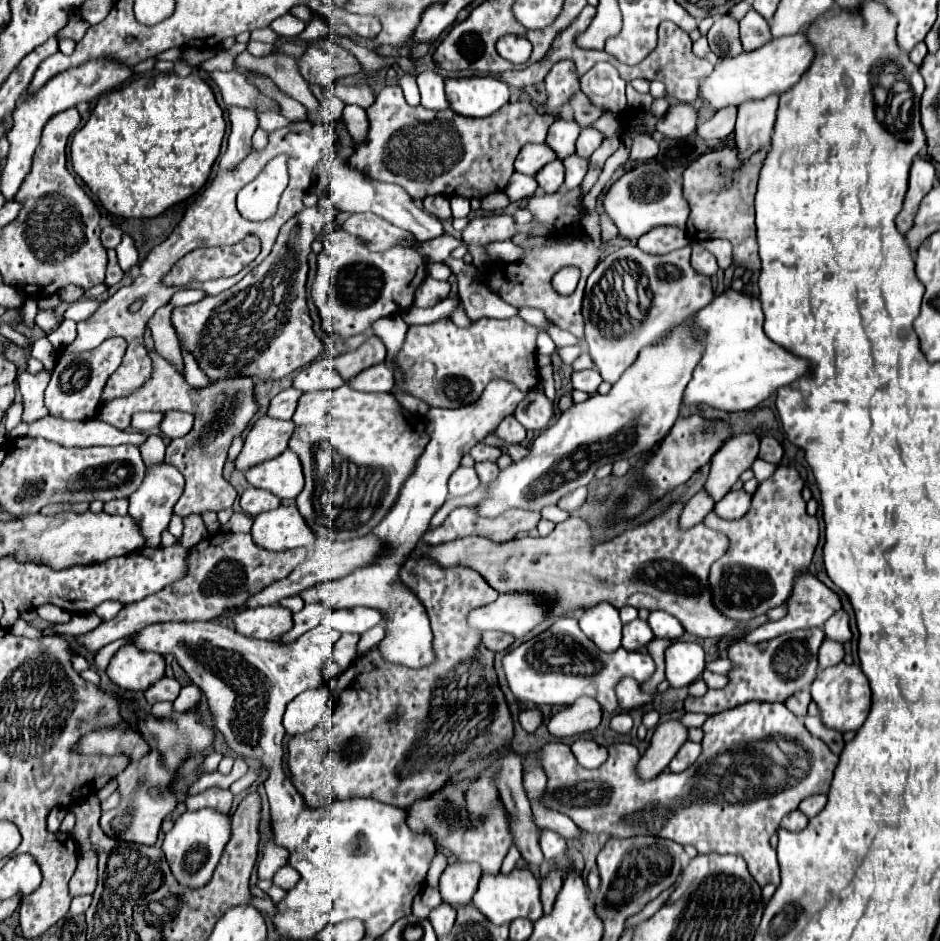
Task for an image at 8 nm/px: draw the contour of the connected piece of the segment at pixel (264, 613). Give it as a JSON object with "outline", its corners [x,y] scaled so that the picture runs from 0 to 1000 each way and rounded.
{"outline":[[[285,643],[285,645],[268,645],[249,654],[249,668],[268,679],[283,679],[294,681],[300,673],[309,671],[311,666],[311,651],[304,649],[300,643]]]}

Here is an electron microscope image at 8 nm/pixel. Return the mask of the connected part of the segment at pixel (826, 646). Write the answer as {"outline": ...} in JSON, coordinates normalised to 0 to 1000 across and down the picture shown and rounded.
{"outline":[[[879,677],[874,681],[874,688],[872,688],[872,711],[879,711],[879,709],[885,709],[885,707],[894,705],[896,698],[898,698],[896,683],[885,681],[885,679]]]}

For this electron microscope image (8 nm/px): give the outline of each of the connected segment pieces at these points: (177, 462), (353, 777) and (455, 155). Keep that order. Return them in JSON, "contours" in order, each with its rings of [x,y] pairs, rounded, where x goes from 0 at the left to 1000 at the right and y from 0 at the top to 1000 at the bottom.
{"contours":[[[[157,373],[157,377],[162,382],[160,403],[136,422],[126,422],[113,428],[113,433],[106,435],[104,445],[111,445],[113,450],[126,456],[136,456],[140,439],[147,439],[147,437],[185,436],[206,441],[206,454],[202,456],[202,460],[181,469],[177,475],[177,492],[187,496],[198,509],[196,524],[185,537],[185,545],[189,549],[200,549],[204,545],[211,545],[211,547],[219,543],[232,545],[236,541],[247,539],[251,530],[251,520],[236,507],[236,496],[240,492],[240,484],[249,464],[257,462],[257,458],[264,454],[266,445],[274,437],[274,428],[270,422],[270,403],[249,401],[249,403],[226,405],[221,411],[215,411],[215,413],[202,411],[185,386],[181,386],[166,373]]],[[[434,594],[426,605],[426,615],[443,630],[443,634],[455,649],[462,673],[462,705],[447,711],[434,711],[430,707],[404,700],[402,688],[396,688],[389,694],[381,696],[377,705],[360,719],[360,751],[353,766],[343,766],[332,777],[313,781],[309,785],[304,807],[304,813],[311,821],[309,830],[321,845],[326,858],[332,860],[347,858],[357,849],[364,851],[377,847],[400,849],[404,853],[434,860],[436,853],[445,849],[455,849],[472,832],[483,830],[491,819],[502,815],[504,809],[528,804],[526,815],[530,815],[530,819],[526,819],[526,832],[540,862],[545,894],[564,919],[574,919],[577,904],[572,900],[572,879],[568,875],[564,851],[555,836],[555,804],[553,800],[540,796],[540,790],[547,781],[547,766],[538,741],[530,728],[526,692],[513,685],[511,671],[498,666],[496,660],[500,649],[523,641],[530,630],[519,620],[515,620],[515,615],[506,607],[500,607],[496,603],[472,605],[455,594]]],[[[411,90],[400,107],[389,116],[391,124],[391,143],[385,152],[377,152],[377,165],[370,167],[372,175],[409,194],[419,194],[430,199],[438,211],[451,211],[455,207],[491,207],[491,209],[517,209],[526,205],[526,184],[528,184],[528,203],[534,203],[540,197],[543,186],[547,184],[547,169],[555,154],[560,152],[579,152],[583,143],[583,135],[591,129],[585,120],[572,120],[566,107],[549,107],[538,109],[521,124],[491,124],[479,116],[472,118],[460,118],[451,116],[449,112],[436,114],[428,101],[428,95],[423,90]]]]}

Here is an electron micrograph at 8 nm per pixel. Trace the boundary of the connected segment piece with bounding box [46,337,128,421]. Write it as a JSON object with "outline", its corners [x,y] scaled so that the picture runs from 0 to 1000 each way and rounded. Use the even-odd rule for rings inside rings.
{"outline":[[[121,358],[121,360],[115,360],[113,365],[104,367],[98,373],[72,375],[72,377],[68,375],[66,379],[62,379],[57,399],[49,413],[49,433],[53,435],[53,441],[66,443],[66,445],[85,445],[85,447],[100,445],[106,435],[109,413],[111,413],[115,401],[130,386],[134,369],[136,369],[136,365],[132,360]],[[83,390],[87,390],[87,392],[83,392]]]}

